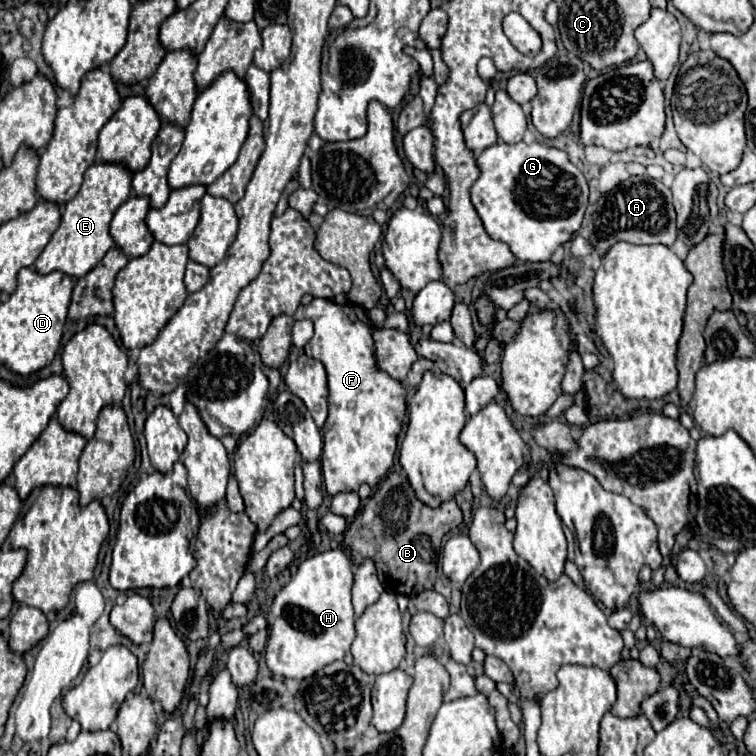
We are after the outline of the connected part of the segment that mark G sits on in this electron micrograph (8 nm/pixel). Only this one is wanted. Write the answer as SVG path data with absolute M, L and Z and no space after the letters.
M495 142L477 156L481 170L471 186L471 202L493 240L505 242L523 262L545 262L579 230L588 205L589 186L563 150L539 142Z

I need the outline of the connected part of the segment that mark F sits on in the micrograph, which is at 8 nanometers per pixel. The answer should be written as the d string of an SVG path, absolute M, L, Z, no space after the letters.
M313 298L309 306L299 306L293 318L313 320L315 334L305 346L305 354L321 360L329 376L329 416L323 426L321 454L327 494L357 492L361 484L375 488L393 468L397 436L405 420L405 386L377 368L373 324L363 306Z

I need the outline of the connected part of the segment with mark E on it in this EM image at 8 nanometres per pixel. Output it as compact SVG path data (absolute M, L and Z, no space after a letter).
M95 164L95 166L87 168L85 180L81 184L81 190L77 192L77 196L71 202L67 202L63 206L63 210L61 210L61 226L55 230L55 234L49 240L49 244L45 246L41 256L37 258L35 270L39 274L49 274L49 272L59 270L59 272L63 272L63 274L67 274L67 276L71 276L75 280L85 276L87 272L91 272L103 260L107 250L113 246L113 238L109 234L109 222L111 222L115 210L123 202L127 202L129 196L131 196L131 172L127 168L123 168L121 164Z

